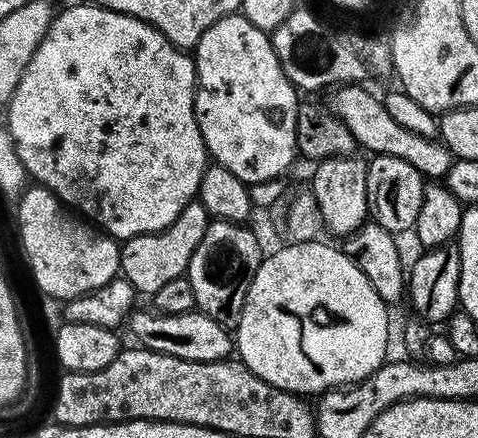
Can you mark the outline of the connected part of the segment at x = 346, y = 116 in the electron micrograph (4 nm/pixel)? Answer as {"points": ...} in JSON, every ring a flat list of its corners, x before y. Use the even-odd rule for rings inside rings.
{"points":[[359,84,338,87,334,91,335,99,331,102,332,107,330,106,335,117,342,120,345,128,349,128,349,132,353,132,356,143,362,149,364,146,365,149,371,150,372,155,388,154,405,160,405,164,413,164,413,168,417,168,417,172,421,172,424,179,446,179,448,172,451,171,453,155,442,141,417,136,417,132,409,132,409,128,401,128,401,124,397,124,397,120,389,116,386,105,380,99,378,102,369,91,362,90,363,88]]}

